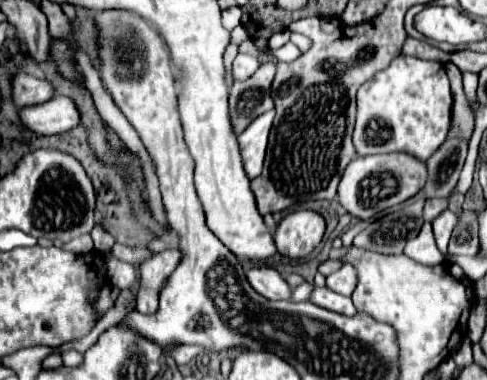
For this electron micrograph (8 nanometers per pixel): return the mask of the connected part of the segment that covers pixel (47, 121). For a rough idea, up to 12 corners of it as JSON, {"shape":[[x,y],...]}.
{"shape":[[56,94],[18,110],[22,126],[36,134],[76,128],[76,104]]}

